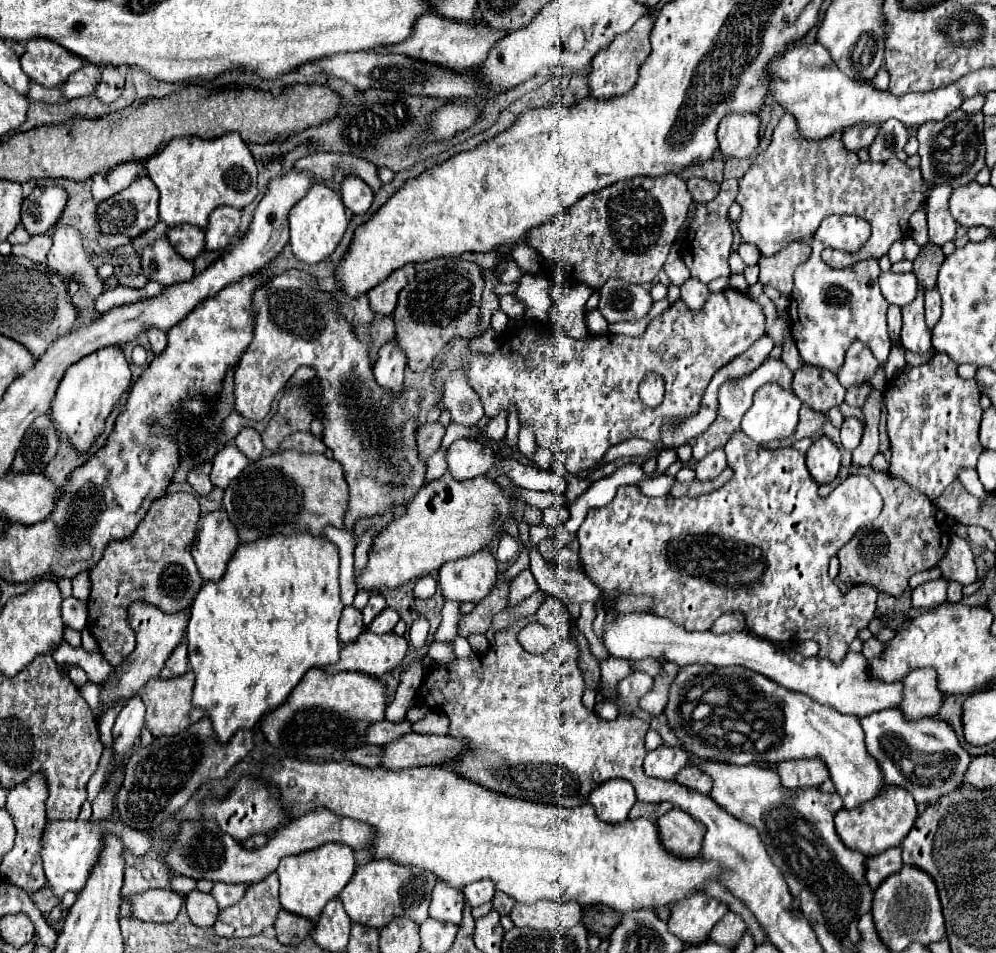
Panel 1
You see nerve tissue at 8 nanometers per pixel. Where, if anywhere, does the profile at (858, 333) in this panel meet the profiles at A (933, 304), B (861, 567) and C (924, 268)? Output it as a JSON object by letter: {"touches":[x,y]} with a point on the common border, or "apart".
{"A":"apart","B":"apart","C":"apart"}

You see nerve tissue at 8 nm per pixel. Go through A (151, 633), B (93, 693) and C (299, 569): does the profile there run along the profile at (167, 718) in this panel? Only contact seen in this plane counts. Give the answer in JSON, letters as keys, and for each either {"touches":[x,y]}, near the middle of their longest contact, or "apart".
{"A":{"touches":[147,682]},"B":"apart","C":{"touches":[192,694]}}

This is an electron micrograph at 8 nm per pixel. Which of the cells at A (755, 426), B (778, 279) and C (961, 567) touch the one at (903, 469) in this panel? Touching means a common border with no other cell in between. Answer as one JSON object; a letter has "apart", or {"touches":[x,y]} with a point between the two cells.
{"A":"apart","B":"apart","C":"apart"}

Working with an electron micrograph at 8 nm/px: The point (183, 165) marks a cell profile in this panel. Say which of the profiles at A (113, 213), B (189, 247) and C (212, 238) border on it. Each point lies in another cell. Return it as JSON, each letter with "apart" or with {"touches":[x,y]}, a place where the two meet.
{"A":{"touches":[158,192]},"B":{"touches":[186,224]},"C":{"touches":[218,207]}}

